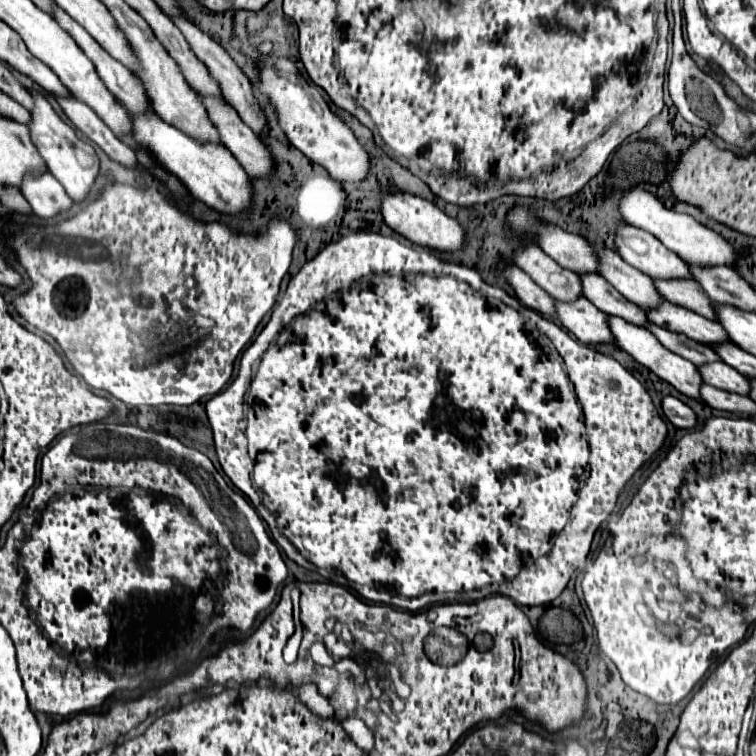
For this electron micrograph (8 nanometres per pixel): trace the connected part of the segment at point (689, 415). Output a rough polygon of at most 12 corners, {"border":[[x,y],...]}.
{"border":[[663,397],[663,413],[675,427],[695,427],[695,413],[683,401]]}

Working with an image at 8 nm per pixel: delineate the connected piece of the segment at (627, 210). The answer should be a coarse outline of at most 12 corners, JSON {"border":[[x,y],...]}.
{"border":[[633,189],[617,209],[681,259],[733,265],[737,251],[693,217]]}

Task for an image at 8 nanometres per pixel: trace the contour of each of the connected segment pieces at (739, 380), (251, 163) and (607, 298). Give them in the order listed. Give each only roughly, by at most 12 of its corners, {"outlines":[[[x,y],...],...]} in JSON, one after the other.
{"outlines":[[[723,361],[697,367],[713,387],[745,395],[745,377]],[[199,91],[221,143],[251,177],[269,175],[269,151],[219,97]],[[583,273],[583,295],[599,311],[645,327],[637,305],[595,273]]]}

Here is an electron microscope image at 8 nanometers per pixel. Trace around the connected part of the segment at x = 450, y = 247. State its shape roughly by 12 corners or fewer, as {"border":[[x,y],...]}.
{"border":[[381,193],[385,223],[409,241],[457,251],[461,225],[411,193]]}

